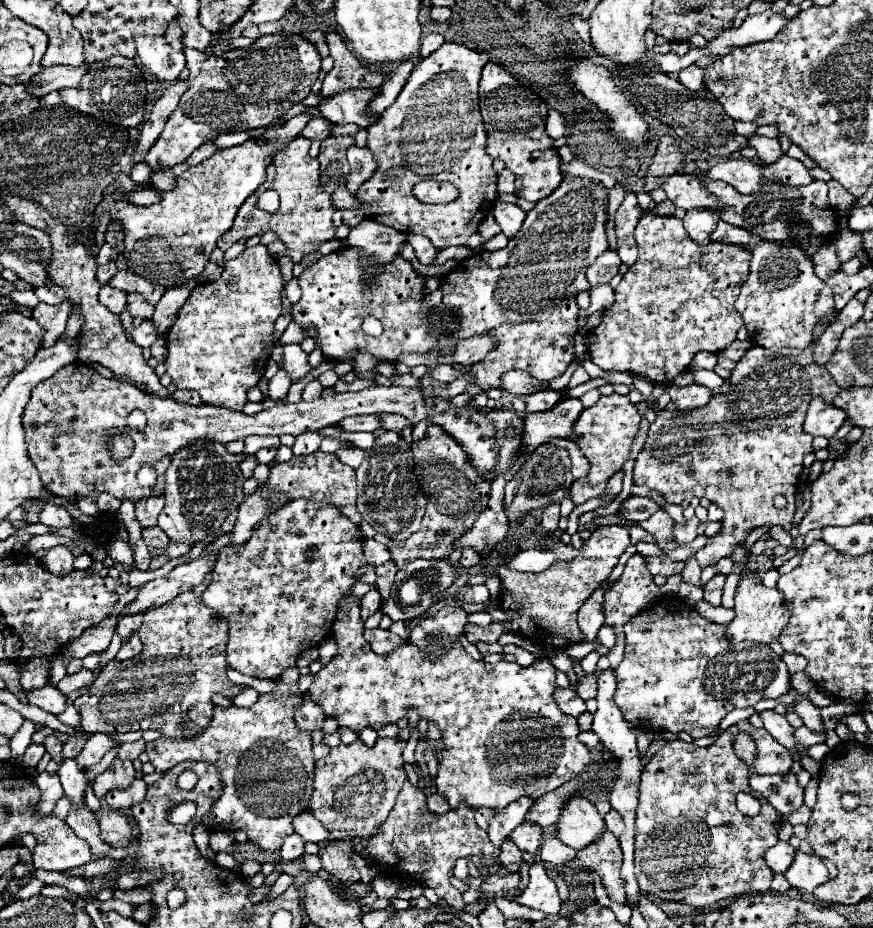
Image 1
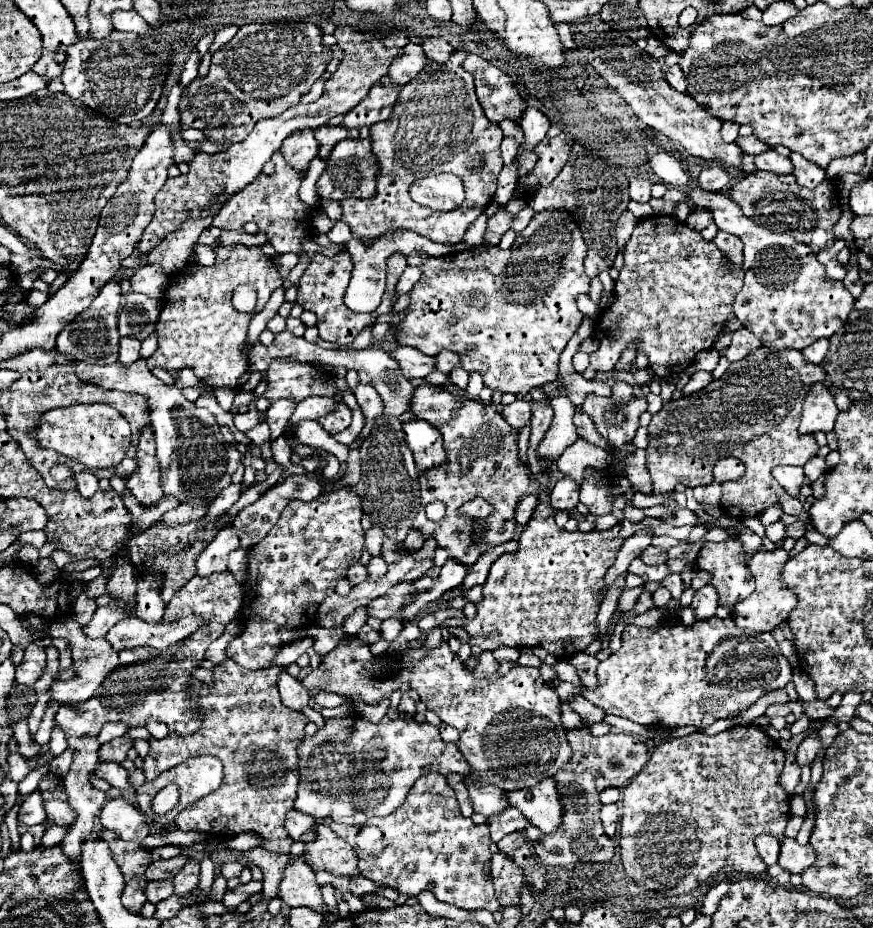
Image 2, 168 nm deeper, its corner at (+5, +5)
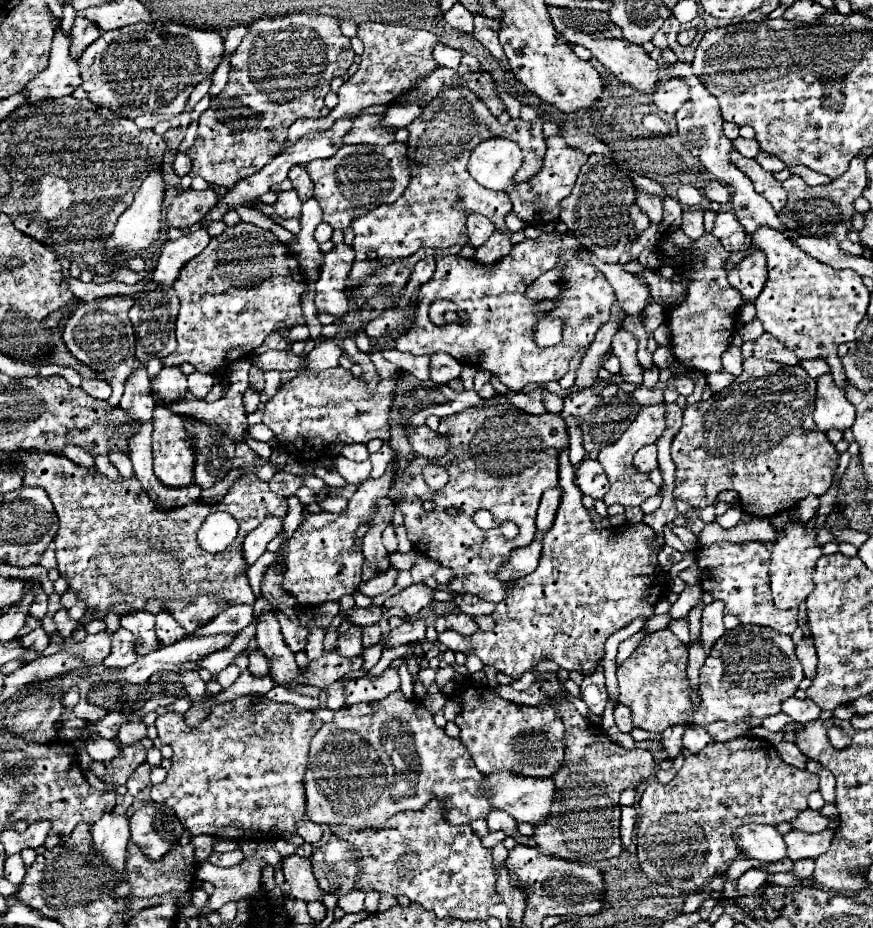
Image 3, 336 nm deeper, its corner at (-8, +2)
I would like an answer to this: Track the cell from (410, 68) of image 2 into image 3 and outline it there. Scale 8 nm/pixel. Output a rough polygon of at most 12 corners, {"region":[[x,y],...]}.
{"region":[[438,44],[434,48],[436,62],[446,68],[460,66],[460,50]]}

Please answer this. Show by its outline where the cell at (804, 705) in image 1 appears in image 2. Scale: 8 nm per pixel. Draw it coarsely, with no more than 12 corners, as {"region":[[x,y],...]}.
{"region":[[811,729],[795,755],[799,765],[811,765],[819,755],[819,729]]}

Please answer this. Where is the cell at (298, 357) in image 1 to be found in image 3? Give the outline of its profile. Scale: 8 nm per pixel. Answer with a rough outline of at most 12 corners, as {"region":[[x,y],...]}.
{"region":[[378,354],[380,382],[350,370],[298,374],[264,406],[296,460],[330,444],[390,440],[402,370]]}

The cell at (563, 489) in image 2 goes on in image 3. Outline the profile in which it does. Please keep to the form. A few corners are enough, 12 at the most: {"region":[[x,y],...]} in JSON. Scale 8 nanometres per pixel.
{"region":[[584,458],[576,466],[582,494],[604,498],[610,482],[602,464]]}

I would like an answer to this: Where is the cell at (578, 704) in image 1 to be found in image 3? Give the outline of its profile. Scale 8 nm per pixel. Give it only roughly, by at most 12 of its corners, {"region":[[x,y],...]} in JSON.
{"region":[[624,704],[614,710],[622,732],[632,732],[632,710]]}

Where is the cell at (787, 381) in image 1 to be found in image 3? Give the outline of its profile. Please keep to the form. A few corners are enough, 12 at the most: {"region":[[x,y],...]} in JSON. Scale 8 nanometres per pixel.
{"region":[[762,358],[684,410],[678,500],[750,516],[822,496],[816,380]]}

